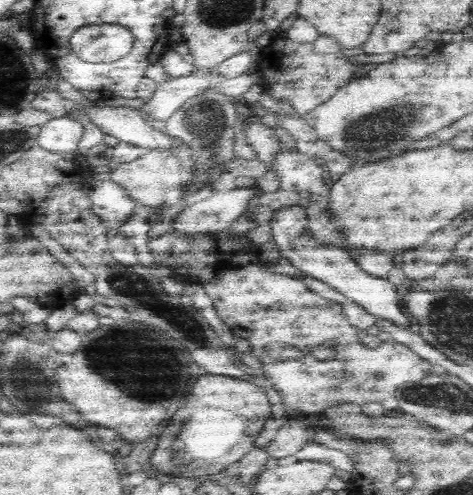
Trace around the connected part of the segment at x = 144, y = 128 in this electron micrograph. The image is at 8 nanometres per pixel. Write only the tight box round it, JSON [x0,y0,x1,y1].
[87,105,177,153]

